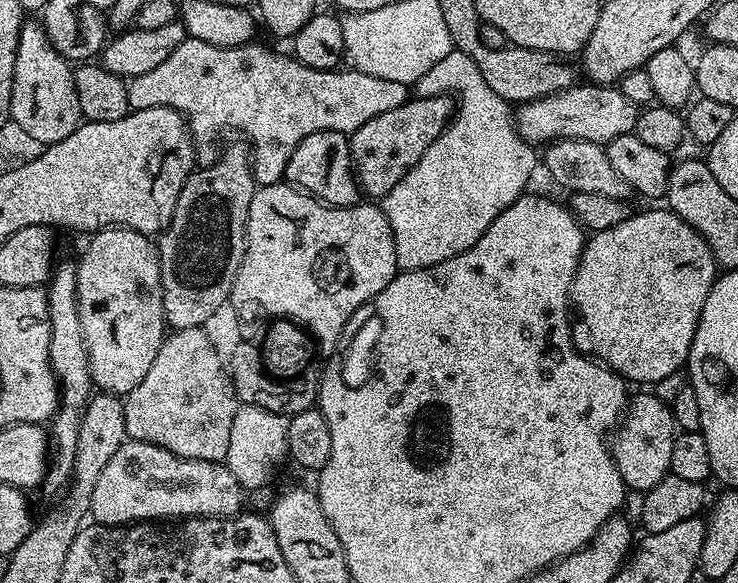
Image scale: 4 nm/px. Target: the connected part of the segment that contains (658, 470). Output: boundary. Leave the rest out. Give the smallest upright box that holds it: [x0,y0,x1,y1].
[610,390,677,494]

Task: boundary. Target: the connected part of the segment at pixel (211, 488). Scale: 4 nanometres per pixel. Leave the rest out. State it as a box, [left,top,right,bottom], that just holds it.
[91,440,246,528]

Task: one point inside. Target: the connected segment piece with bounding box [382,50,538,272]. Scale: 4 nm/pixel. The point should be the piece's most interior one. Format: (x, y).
(479, 165)

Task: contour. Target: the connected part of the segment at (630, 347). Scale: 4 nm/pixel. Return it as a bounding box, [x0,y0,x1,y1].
[570,206,718,386]

